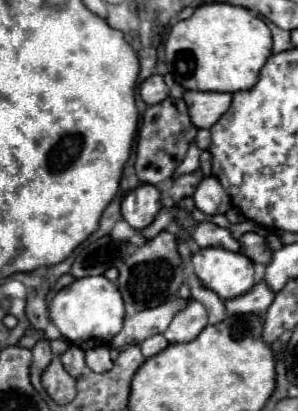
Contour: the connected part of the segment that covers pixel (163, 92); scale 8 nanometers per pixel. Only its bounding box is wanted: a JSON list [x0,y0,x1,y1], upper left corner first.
[140,74,170,106]

